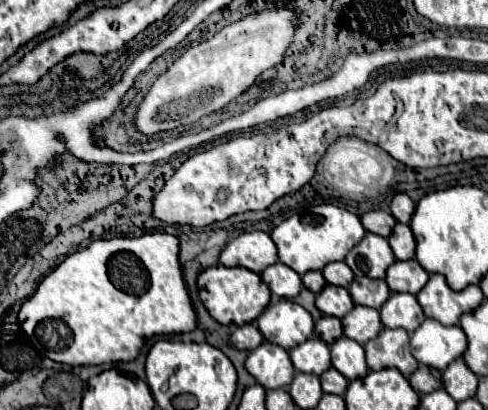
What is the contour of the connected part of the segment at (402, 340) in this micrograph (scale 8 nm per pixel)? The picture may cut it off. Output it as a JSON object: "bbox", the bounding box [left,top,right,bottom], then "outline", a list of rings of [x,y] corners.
{"bbox":[365,329,419,377],"outline":[[[381,329],[375,339],[365,343],[365,355],[371,371],[395,367],[409,377],[419,367],[417,359],[411,355],[409,335],[401,329]]]}

